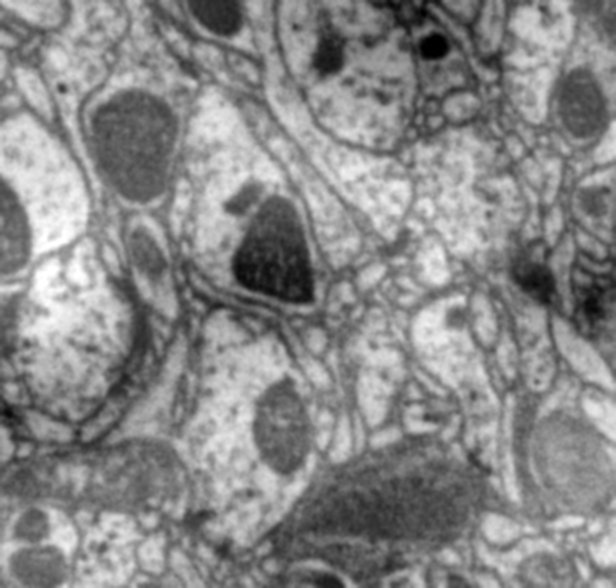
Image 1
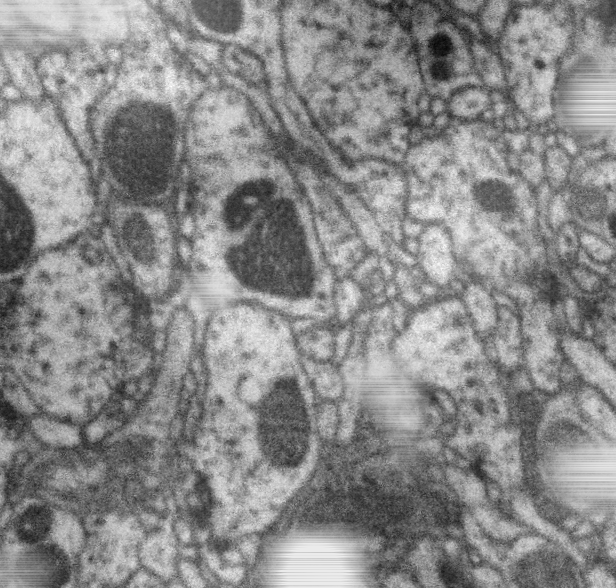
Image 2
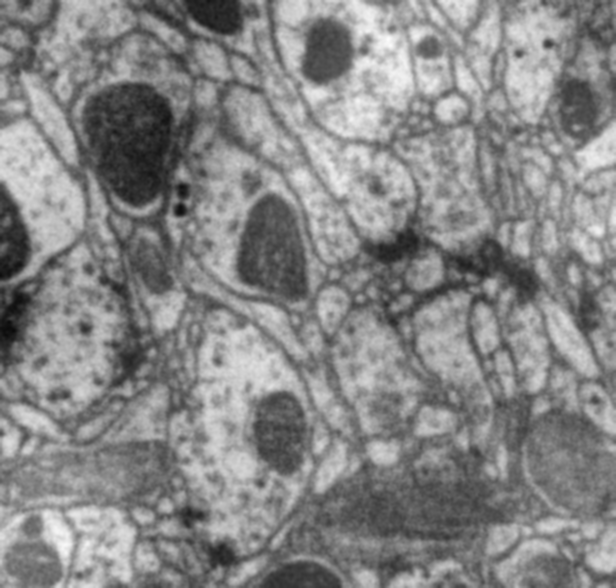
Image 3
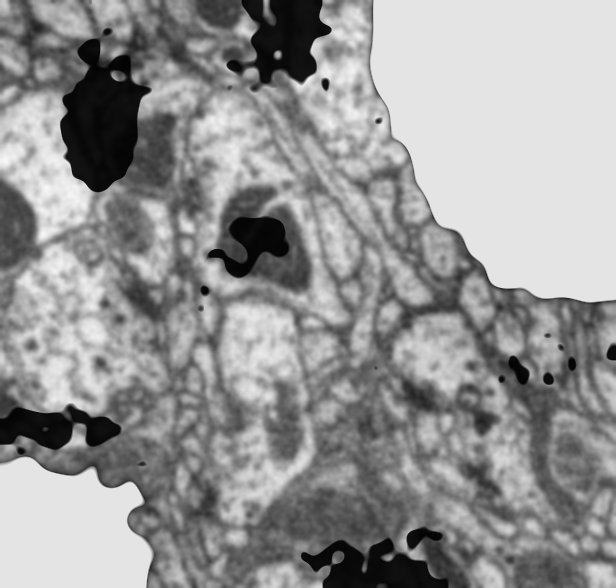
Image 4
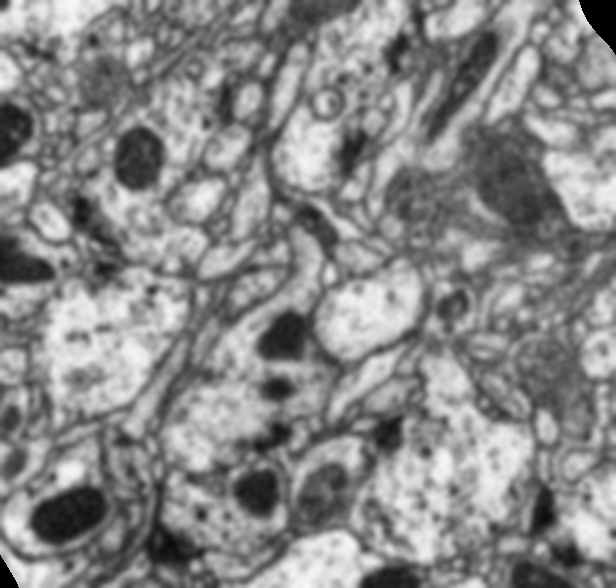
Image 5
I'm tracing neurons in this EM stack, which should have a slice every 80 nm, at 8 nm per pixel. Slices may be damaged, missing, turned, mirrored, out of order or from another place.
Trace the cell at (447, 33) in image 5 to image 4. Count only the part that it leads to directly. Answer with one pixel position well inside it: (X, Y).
(489, 576)

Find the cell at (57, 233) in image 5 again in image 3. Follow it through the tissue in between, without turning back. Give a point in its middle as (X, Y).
(451, 109)

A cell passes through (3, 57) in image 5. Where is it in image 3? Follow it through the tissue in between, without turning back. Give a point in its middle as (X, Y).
(603, 151)

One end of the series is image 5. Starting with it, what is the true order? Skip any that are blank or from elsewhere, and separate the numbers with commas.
5, 4, 2, 1, 3

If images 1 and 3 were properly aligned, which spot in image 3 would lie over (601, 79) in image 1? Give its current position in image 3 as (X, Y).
(601, 79)

